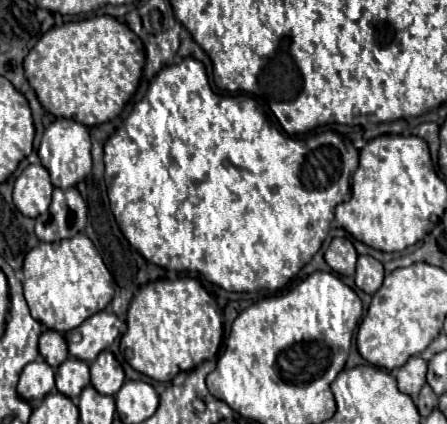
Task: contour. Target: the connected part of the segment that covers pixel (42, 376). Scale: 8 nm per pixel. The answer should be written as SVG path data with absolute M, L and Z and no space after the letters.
M33 361L33 363L29 363L23 369L19 385L17 385L17 393L25 401L43 399L53 389L55 389L55 375L53 375L53 369L45 361Z

